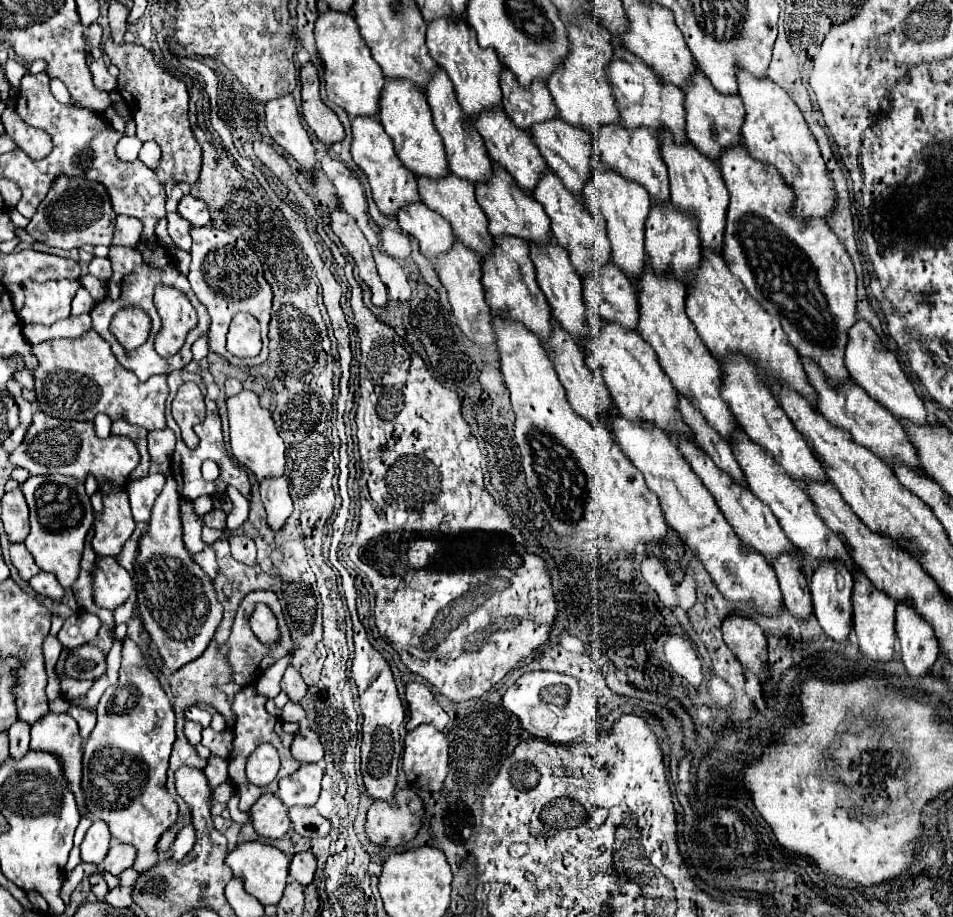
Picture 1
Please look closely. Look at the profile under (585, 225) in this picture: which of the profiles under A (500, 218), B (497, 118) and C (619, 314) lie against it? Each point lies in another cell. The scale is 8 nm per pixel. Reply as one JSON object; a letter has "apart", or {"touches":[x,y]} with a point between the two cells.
{"A":{"touches":[546,214]},"B":{"touches":[538,181]},"C":{"touches":[596,272]}}

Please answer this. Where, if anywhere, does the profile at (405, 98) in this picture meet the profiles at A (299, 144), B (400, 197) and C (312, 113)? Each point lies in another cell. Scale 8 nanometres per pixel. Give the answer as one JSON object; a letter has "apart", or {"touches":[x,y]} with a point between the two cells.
{"A":"apart","B":{"touches":[394,149]},"C":"apart"}

